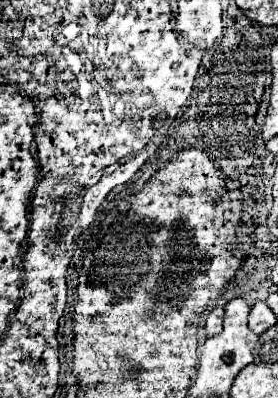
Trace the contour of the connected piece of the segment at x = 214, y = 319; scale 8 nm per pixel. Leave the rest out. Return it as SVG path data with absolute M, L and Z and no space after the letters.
M215 308L215 310L209 314L207 324L205 324L207 339L219 334L219 332L223 330L223 317L223 308Z

